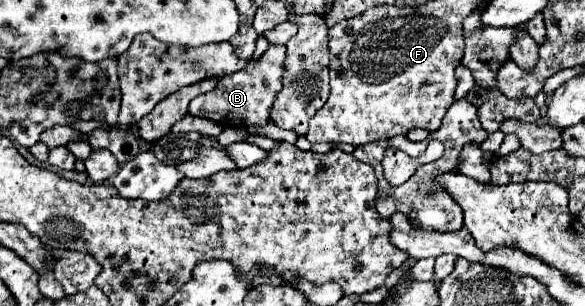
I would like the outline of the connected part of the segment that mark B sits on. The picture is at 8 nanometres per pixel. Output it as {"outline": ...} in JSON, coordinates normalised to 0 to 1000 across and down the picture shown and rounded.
{"outline":[[[462,147],[444,199],[427,199],[421,225],[400,245],[379,252],[359,304],[338,310],[325,337],[325,376],[369,395],[376,415],[417,415],[417,408],[451,408],[462,395],[462,350],[472,304],[482,291],[482,199],[489,186],[485,147]]]}

